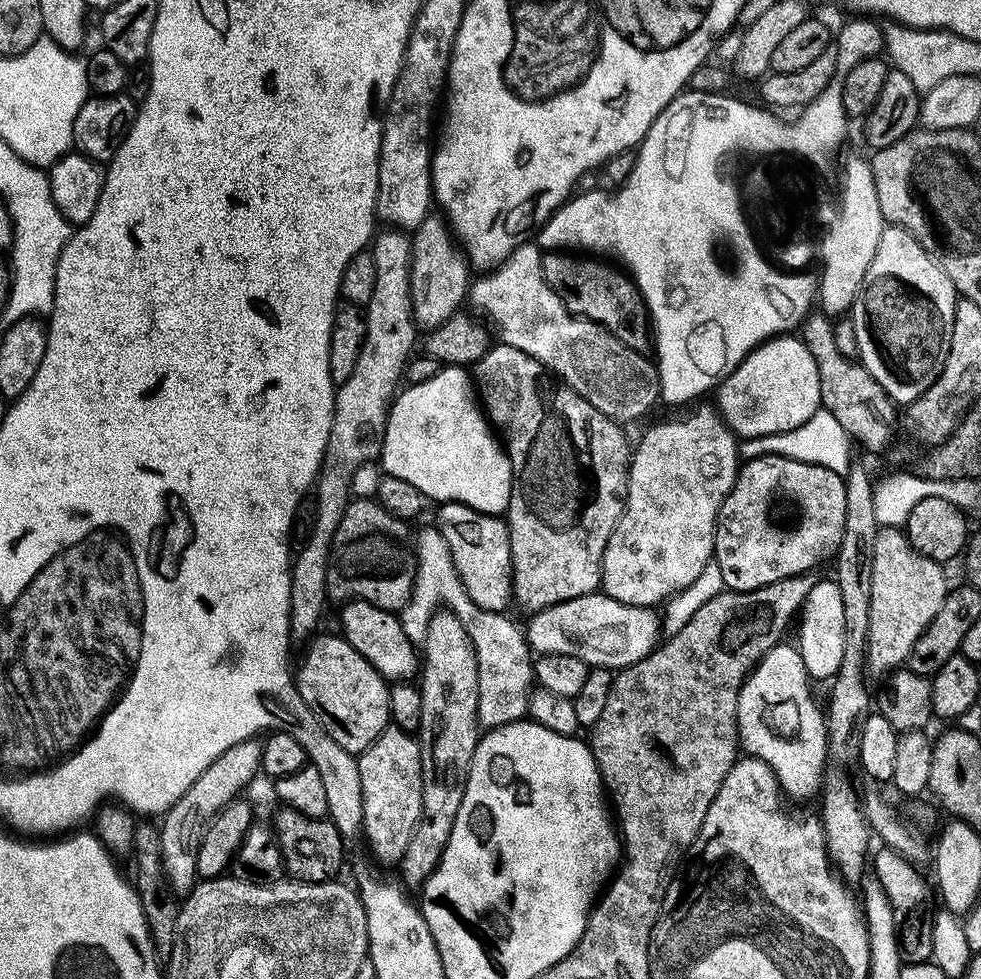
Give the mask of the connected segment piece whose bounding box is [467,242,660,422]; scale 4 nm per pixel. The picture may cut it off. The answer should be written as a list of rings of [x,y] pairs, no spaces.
[[[539,243],[520,244],[501,264],[477,275],[480,277],[471,281],[467,303],[473,304],[478,311],[485,312],[496,323],[496,332],[500,335],[499,343],[514,346],[522,350],[522,354],[543,364],[553,377],[559,378],[579,396],[589,400],[602,414],[617,422],[636,420],[639,416],[646,415],[660,400],[660,376],[656,373],[655,363],[649,357],[647,360],[644,352],[636,352],[623,344],[617,336],[610,334],[600,324],[568,312],[558,294],[550,290],[542,274],[541,255]]]

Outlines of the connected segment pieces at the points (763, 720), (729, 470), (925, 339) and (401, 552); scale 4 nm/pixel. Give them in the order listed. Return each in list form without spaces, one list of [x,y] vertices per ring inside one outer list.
[[[781,642],[756,661],[738,694],[736,732],[739,743],[747,755],[766,762],[770,770],[774,770],[785,797],[815,797],[826,775],[824,758],[830,754],[826,720],[821,705],[819,708],[812,697],[811,686],[799,647],[792,645],[791,648],[788,642]]]
[[[697,403],[691,409],[693,412],[689,416],[682,417],[681,420],[664,420],[661,424],[656,424],[653,428],[646,429],[644,437],[637,444],[635,441],[634,451],[631,453],[628,466],[628,495],[624,502],[624,512],[620,516],[620,521],[617,522],[615,530],[613,530],[611,538],[608,540],[608,545],[602,558],[602,566],[600,567],[602,592],[620,603],[644,608],[661,605],[664,601],[675,596],[677,592],[686,590],[686,586],[690,586],[690,582],[694,582],[694,578],[698,578],[698,574],[702,574],[702,570],[706,570],[706,566],[713,559],[716,547],[716,519],[720,513],[722,502],[730,494],[730,490],[736,481],[736,473],[738,471],[736,444],[738,444],[738,437],[724,423],[724,419],[718,414],[717,409],[711,403],[710,405],[704,403]]]
[[[885,226],[882,238],[878,238],[874,258],[870,258],[866,278],[862,278],[862,286],[856,291],[850,309],[850,319],[854,326],[859,363],[872,375],[872,380],[882,386],[882,390],[893,404],[911,404],[940,377],[946,354],[950,350],[950,334],[954,330],[954,306],[957,299],[956,287],[932,261],[930,254],[922,250],[919,242],[906,230]]]
[[[353,499],[338,522],[328,555],[328,600],[365,600],[395,613],[405,608],[416,581],[414,532],[408,528],[409,521],[390,514],[375,499]]]

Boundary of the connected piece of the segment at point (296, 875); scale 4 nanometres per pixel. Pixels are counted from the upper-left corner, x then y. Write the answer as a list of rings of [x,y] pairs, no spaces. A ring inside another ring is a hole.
[[[281,807],[274,823],[276,844],[284,857],[284,871],[293,880],[307,884],[323,884],[331,881],[332,876],[344,864],[346,841],[340,831],[327,818],[307,816],[293,808]]]

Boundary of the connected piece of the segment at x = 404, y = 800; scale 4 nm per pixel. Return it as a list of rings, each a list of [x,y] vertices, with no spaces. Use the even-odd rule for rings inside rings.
[[[400,727],[385,728],[365,752],[359,753],[358,770],[362,774],[363,839],[368,839],[368,848],[381,865],[399,865],[422,810],[419,739]]]

